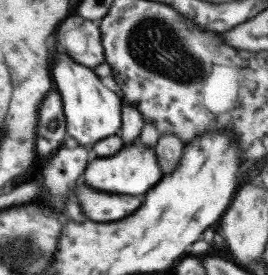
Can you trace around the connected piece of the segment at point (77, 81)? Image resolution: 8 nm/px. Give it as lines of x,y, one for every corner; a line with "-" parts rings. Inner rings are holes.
57,51
59,59
53,67
55,90
61,95
66,118
66,132
83,147
92,147
98,141
111,135
119,134
122,127
121,105
123,99
118,93
105,88
91,68
72,61
65,53

